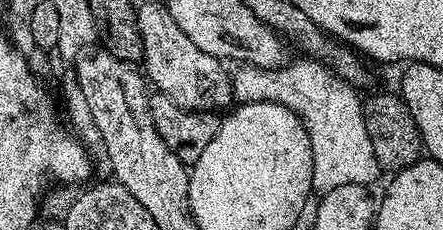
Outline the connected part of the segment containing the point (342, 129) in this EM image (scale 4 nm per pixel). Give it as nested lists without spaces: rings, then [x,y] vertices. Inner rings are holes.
[[[310,58],[298,59],[284,63],[282,68],[236,67],[236,72],[230,73],[231,92],[234,99],[239,104],[265,102],[266,100],[277,102],[281,106],[293,110],[293,114],[297,114],[301,118],[301,122],[309,134],[309,142],[313,150],[313,182],[311,186],[316,193],[322,194],[337,186],[349,186],[350,184],[371,186],[371,183],[381,176],[381,169],[373,154],[373,142],[369,142],[369,132],[365,130],[363,100],[360,93],[350,84],[341,80],[336,72],[326,68],[319,61]]]

